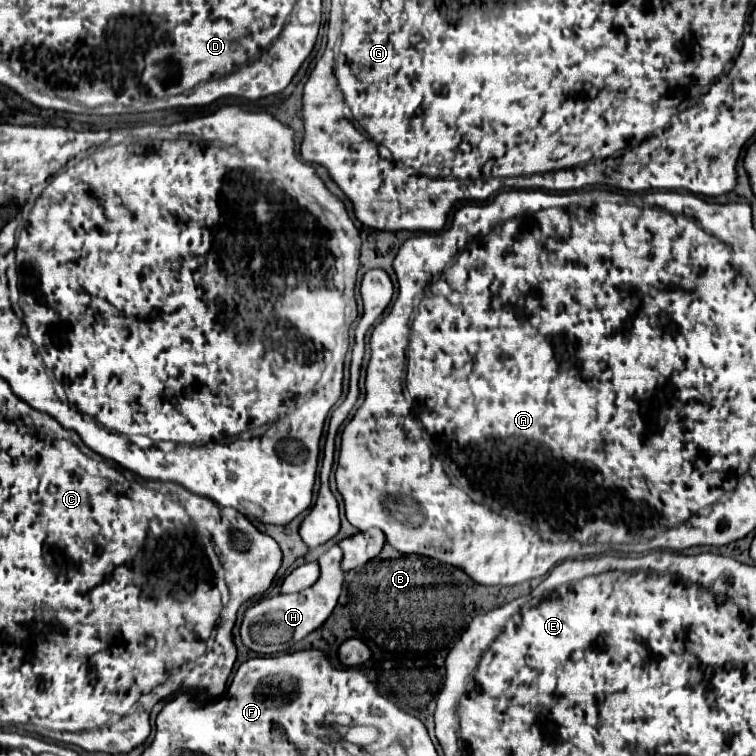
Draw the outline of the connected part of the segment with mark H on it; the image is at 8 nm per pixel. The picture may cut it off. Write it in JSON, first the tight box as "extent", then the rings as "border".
{"extent":[240,545,344,655],"border":[[[334,545],[318,559],[320,579],[312,587],[296,595],[276,595],[270,599],[262,599],[256,607],[250,607],[240,627],[244,645],[260,655],[272,655],[272,653],[288,651],[292,645],[296,645],[300,639],[304,639],[308,633],[320,627],[330,617],[332,609],[336,607],[338,595],[342,591],[344,571],[340,563],[342,563],[342,551],[338,545]]]}

